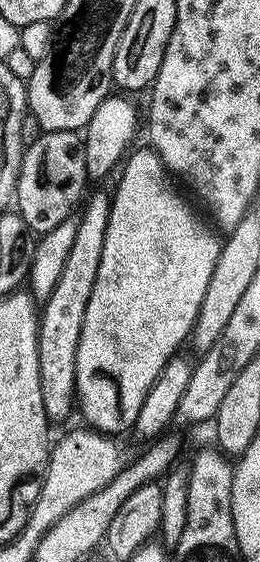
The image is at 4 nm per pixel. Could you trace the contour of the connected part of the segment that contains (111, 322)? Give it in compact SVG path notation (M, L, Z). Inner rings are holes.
M143 145L139 151L133 151L131 150L125 156L120 167L122 176L119 177L118 184L112 187L108 229L104 233L104 253L100 253L100 269L96 269L96 283L92 285L92 295L88 297L88 307L84 309L84 323L80 325L80 341L76 345L74 398L77 414L82 414L83 421L81 422L87 428L93 428L107 437L118 437L121 431L129 432L133 428L136 417L140 417L140 405L144 405L144 397L148 397L148 389L152 389L152 385L156 381L156 377L160 377L164 365L168 360L174 358L176 352L181 348L178 346L189 340L197 314L200 313L201 302L204 301L204 293L208 290L212 271L216 267L217 257L222 249L220 239L210 232L211 224L201 214L198 216L190 208L191 200L185 194L182 196L177 191L179 188L172 182L166 166L160 161L158 154L146 145Z

